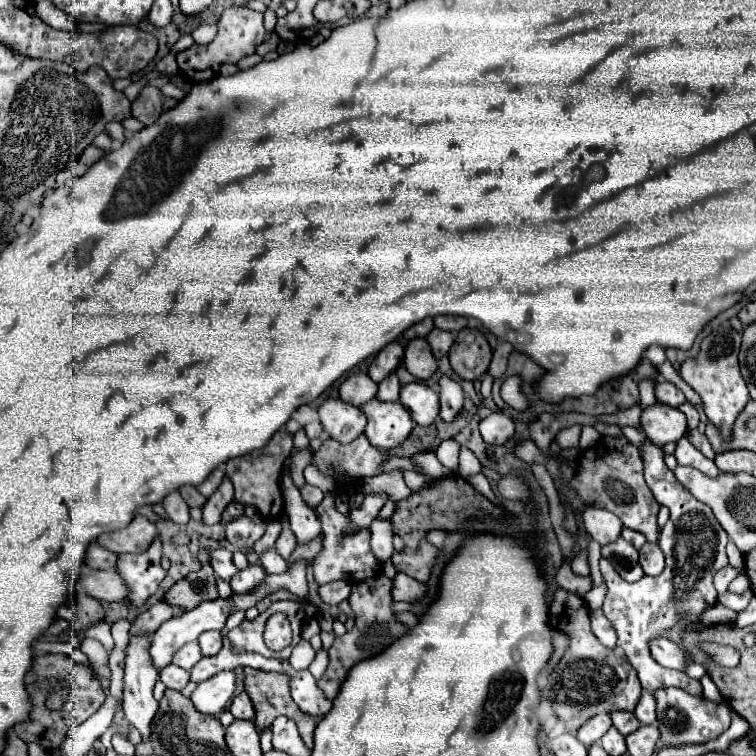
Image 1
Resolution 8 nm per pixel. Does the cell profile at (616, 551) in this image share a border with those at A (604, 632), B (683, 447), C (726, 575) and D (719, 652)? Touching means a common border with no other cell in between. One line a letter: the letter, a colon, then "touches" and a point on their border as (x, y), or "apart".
A: apart
B: apart
C: apart
D: apart

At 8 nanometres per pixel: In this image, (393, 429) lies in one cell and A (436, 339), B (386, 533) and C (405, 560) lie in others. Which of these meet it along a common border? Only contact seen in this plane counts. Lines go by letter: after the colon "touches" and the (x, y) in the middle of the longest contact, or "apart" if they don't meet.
A: apart
B: apart
C: apart

